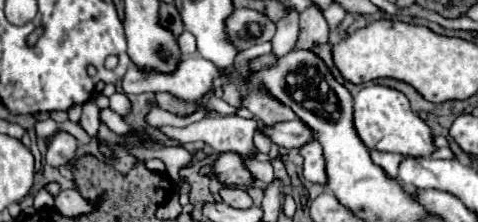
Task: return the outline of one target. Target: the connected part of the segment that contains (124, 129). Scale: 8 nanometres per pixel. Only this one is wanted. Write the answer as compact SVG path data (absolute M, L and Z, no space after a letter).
M106 107L106 109L100 111L100 119L102 119L102 123L108 125L110 131L114 131L116 135L122 135L122 133L130 133L130 131L132 131L132 129L122 121L122 117L120 117L116 111L112 111L110 107Z

